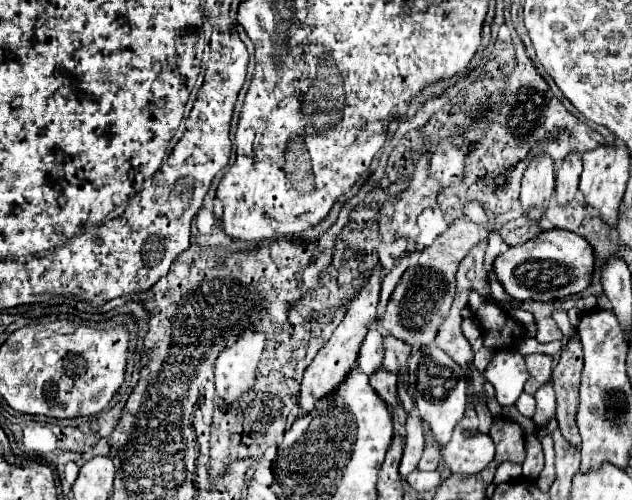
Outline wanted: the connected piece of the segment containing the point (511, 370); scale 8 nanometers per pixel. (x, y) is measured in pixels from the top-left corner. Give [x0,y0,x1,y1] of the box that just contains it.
[467,352,529,404]

